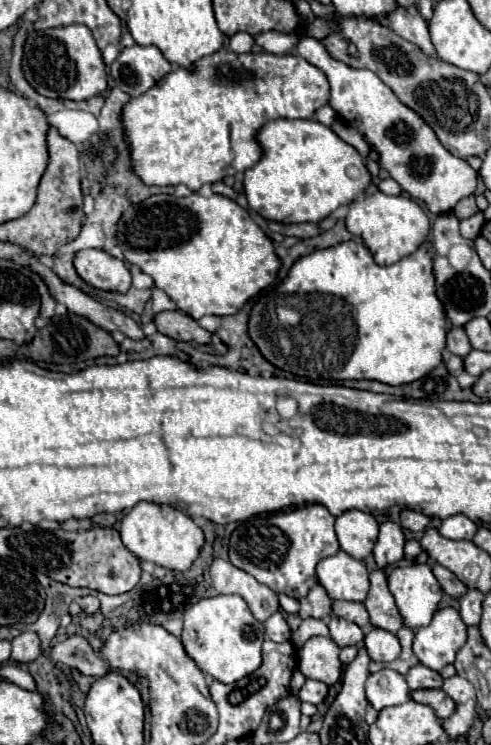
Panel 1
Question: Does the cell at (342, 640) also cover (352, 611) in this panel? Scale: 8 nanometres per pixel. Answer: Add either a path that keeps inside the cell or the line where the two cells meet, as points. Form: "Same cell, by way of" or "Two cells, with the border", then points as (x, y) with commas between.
Two cells, with the border (333, 615), (344, 618), (348, 622), (354, 622), (354, 624), (357, 624), (366, 632)

